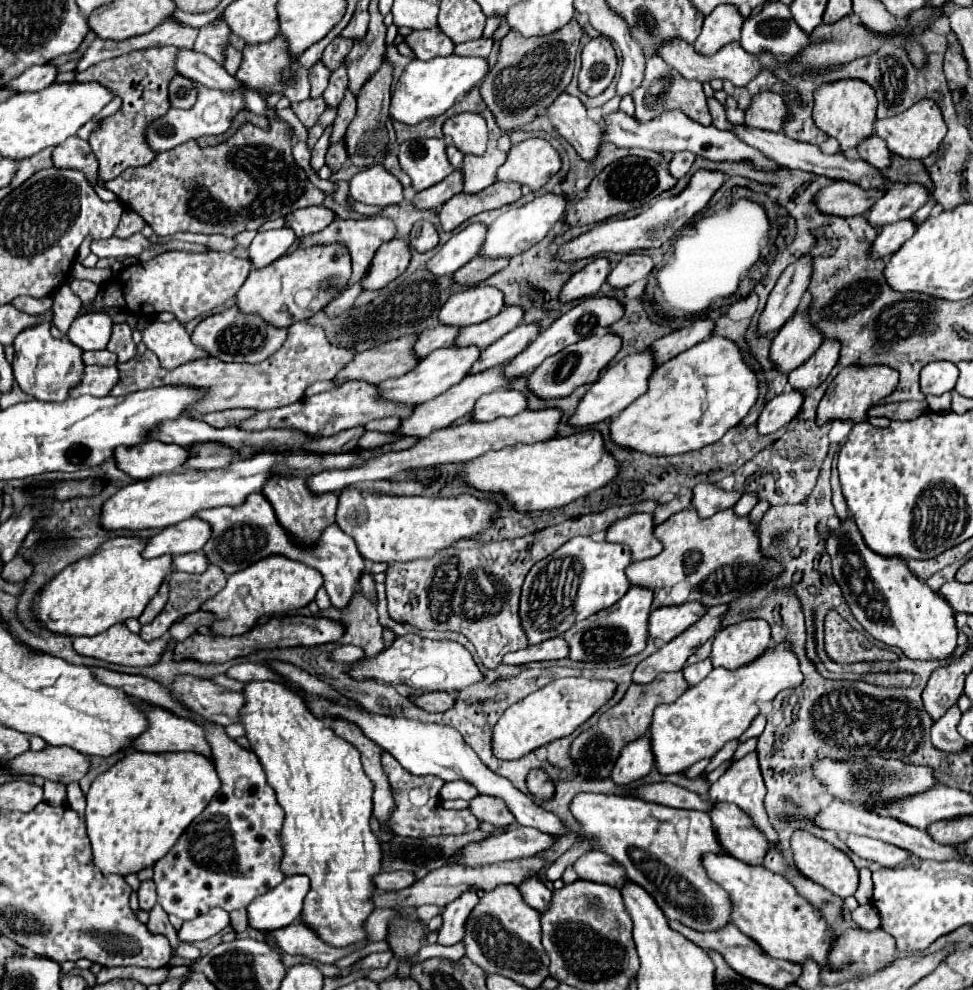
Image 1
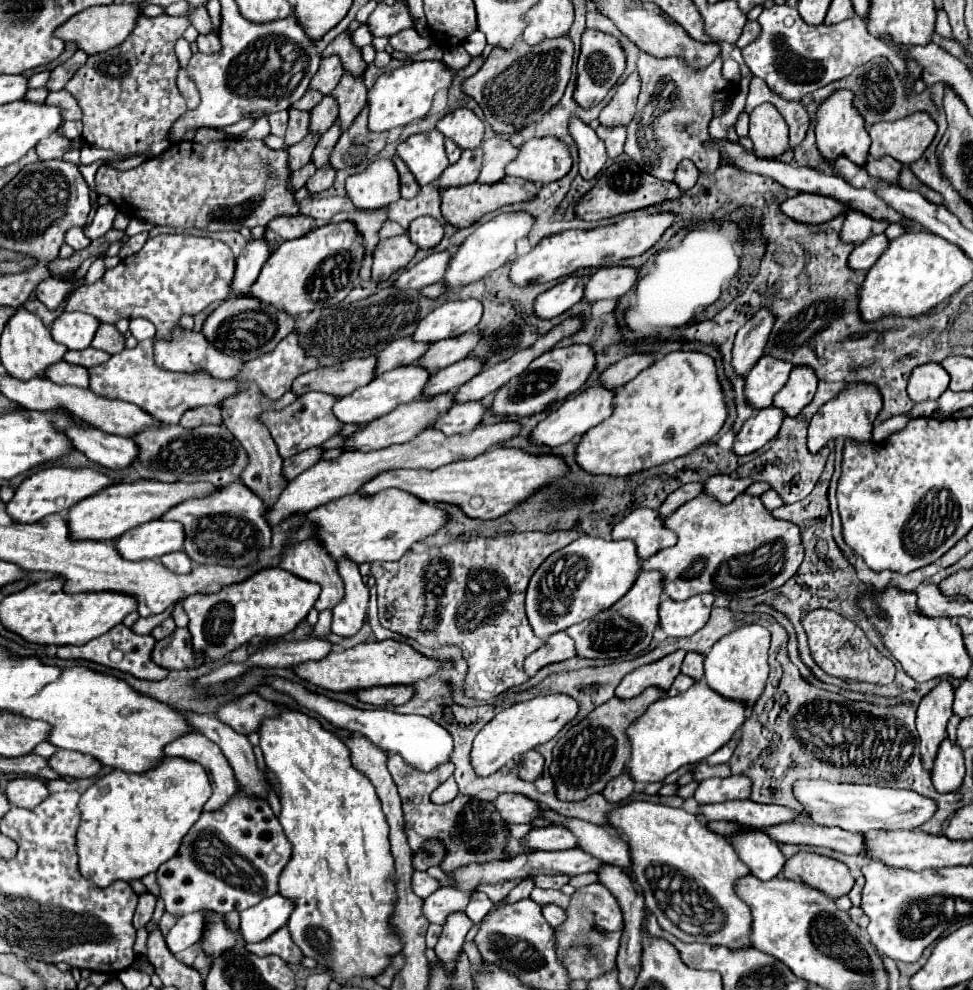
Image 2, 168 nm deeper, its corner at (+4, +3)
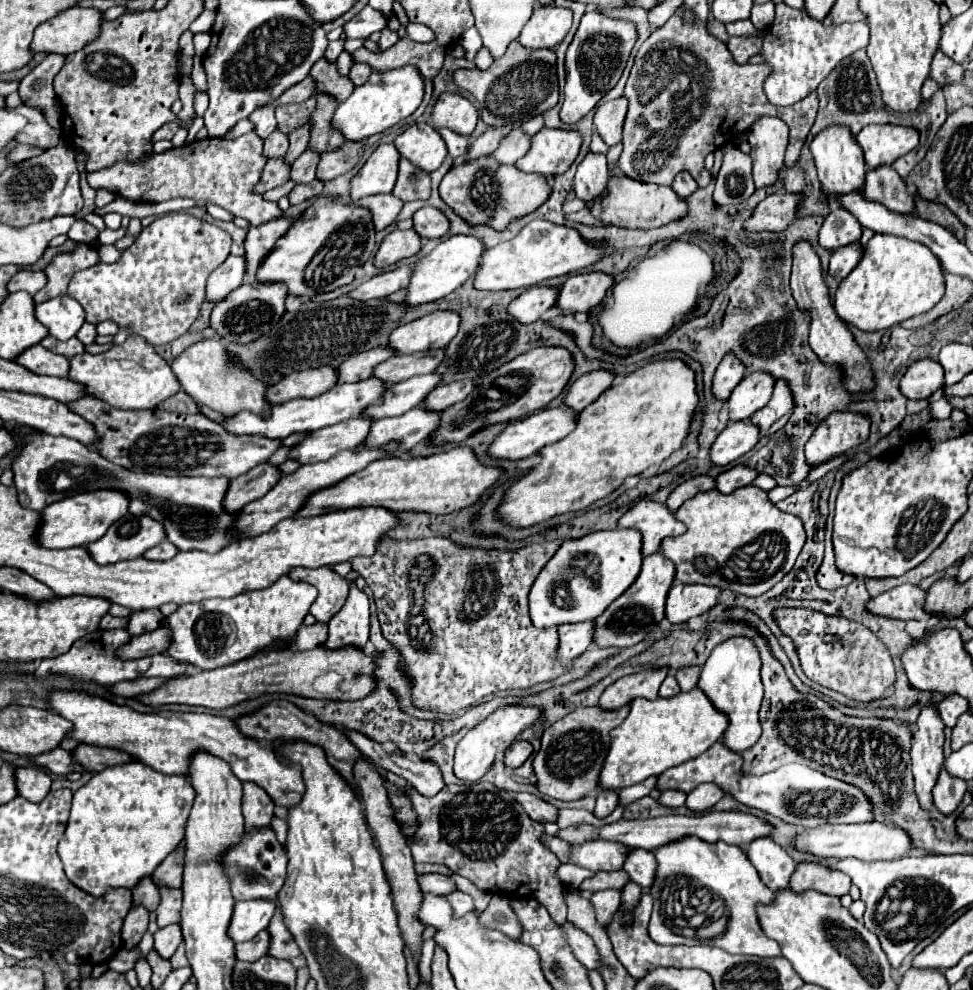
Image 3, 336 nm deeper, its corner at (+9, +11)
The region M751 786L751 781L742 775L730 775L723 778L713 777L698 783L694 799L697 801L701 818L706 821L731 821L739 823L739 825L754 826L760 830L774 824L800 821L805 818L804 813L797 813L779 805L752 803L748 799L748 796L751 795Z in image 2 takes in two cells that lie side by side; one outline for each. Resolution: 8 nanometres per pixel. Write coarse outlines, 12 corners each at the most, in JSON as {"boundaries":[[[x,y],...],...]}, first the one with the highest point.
{"boundaries":[[[742,775],[698,783],[698,805],[746,800],[751,781]],[[732,800],[698,805],[706,821],[762,830],[804,813],[775,804]]]}

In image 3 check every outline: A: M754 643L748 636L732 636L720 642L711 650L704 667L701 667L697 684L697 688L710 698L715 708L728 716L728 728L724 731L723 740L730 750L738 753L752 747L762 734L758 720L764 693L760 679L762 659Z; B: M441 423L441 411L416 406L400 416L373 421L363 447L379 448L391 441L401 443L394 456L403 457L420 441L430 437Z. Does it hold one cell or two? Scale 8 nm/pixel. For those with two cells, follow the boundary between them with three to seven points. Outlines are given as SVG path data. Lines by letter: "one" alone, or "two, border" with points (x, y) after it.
A: one
B: one

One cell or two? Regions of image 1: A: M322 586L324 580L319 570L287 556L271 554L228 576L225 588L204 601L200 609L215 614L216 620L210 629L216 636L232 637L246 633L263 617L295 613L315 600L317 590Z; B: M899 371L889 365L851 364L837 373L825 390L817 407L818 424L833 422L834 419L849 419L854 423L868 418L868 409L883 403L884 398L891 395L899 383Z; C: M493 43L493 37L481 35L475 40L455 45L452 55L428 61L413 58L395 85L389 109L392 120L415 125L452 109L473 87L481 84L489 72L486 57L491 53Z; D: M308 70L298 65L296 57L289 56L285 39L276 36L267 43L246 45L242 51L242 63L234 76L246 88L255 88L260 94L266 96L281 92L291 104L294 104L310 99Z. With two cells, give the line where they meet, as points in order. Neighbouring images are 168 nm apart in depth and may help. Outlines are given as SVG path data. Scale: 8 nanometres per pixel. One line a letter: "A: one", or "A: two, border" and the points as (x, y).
A: one
B: one
C: two, border (454, 53), (462, 56), (476, 55), (485, 57)
D: one

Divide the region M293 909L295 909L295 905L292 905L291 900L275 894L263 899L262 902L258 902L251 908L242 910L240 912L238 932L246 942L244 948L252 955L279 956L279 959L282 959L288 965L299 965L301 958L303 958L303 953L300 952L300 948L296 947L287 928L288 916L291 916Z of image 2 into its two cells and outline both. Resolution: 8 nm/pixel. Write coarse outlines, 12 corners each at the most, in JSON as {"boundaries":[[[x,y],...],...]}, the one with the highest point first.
{"boundaries":[[[275,894],[240,912],[246,943],[287,925],[295,909]],[[287,925],[261,942],[246,943],[252,955],[279,956],[299,965],[300,948]]]}

